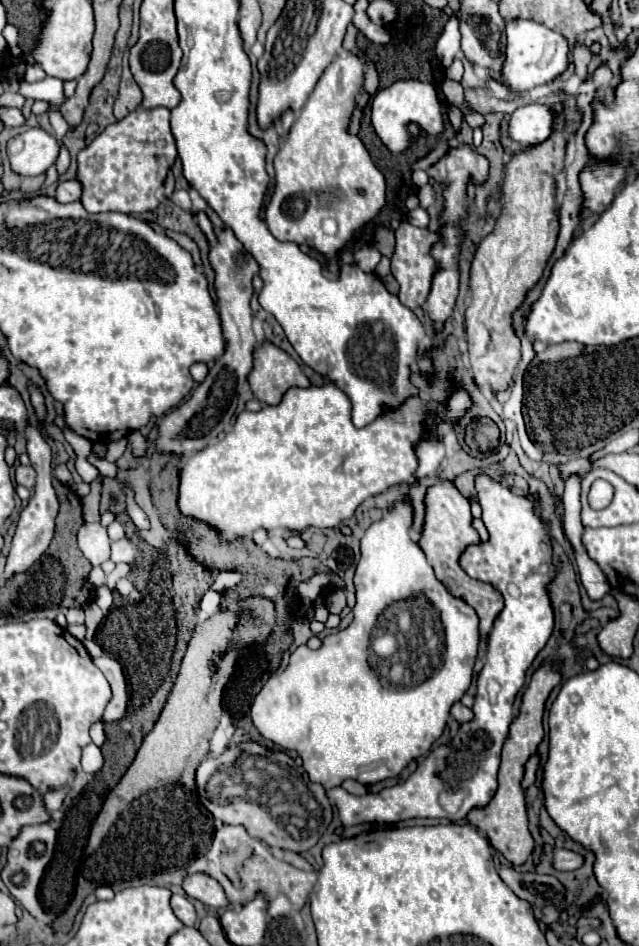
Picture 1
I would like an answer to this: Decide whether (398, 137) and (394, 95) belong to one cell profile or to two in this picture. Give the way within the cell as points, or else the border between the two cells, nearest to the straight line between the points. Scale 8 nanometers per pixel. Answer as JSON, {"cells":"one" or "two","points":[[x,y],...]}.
{"cells":"one","points":[[395,132],[400,117],[396,106]]}

